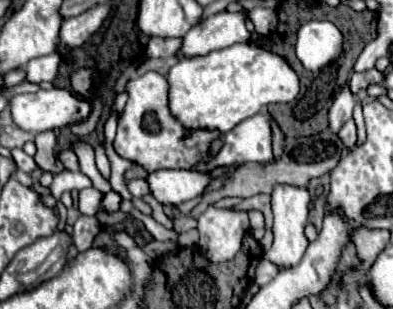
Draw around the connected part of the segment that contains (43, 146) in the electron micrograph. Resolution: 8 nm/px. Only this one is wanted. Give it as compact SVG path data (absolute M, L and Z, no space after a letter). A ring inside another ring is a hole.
M43 131L37 135L37 153L35 153L35 163L39 165L39 168L45 169L45 171L51 171L51 173L61 173L65 167L63 163L55 157L55 151L53 151L53 141L55 141L55 135L53 131Z

